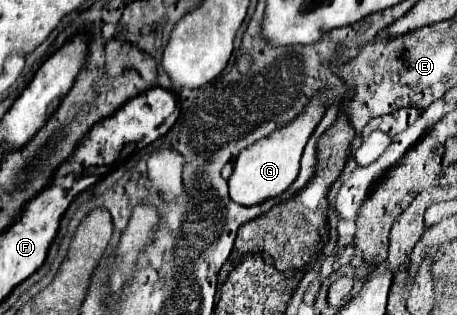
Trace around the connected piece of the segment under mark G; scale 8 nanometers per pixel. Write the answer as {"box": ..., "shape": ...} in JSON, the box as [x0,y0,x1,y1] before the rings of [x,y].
{"box":[229,96,325,206],"shape":[[[317,96],[309,102],[309,106],[301,114],[301,118],[295,118],[295,122],[289,122],[287,126],[275,130],[275,134],[269,134],[267,138],[245,148],[237,156],[235,170],[229,178],[229,196],[237,204],[253,206],[253,204],[259,204],[267,198],[273,198],[273,196],[279,196],[281,192],[285,192],[299,174],[299,160],[303,154],[303,148],[305,148],[309,136],[313,134],[315,126],[319,124],[323,110],[325,110],[325,102]]]}

